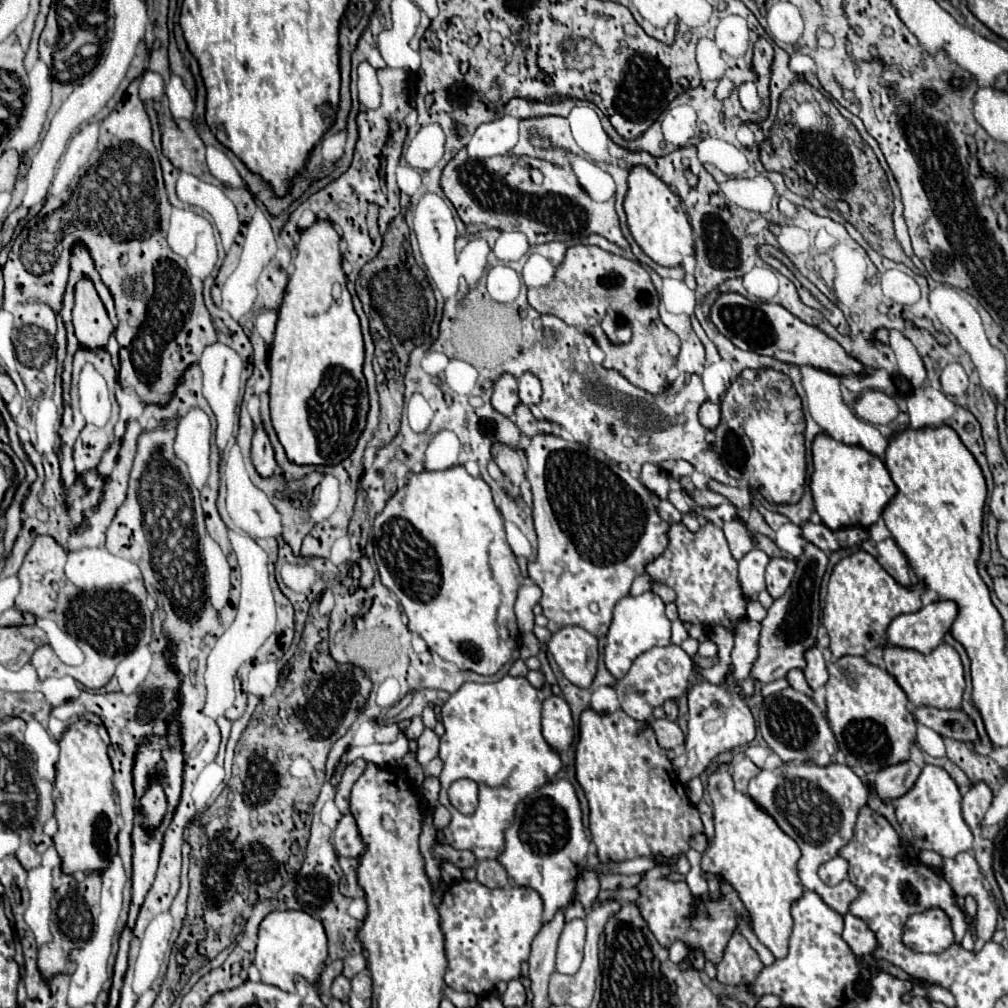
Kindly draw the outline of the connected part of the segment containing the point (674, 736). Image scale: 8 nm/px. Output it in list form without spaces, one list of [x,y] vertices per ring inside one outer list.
[[[651,718],[649,724],[655,730],[655,736],[657,736],[657,742],[661,744],[661,748],[669,750],[669,748],[677,748],[677,746],[681,746],[685,742],[685,736],[683,736],[681,728],[677,726],[677,722]]]

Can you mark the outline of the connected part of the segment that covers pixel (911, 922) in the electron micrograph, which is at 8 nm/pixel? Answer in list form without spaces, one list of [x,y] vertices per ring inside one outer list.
[[[941,908],[913,914],[904,925],[902,941],[913,951],[941,954],[953,944],[951,920]]]

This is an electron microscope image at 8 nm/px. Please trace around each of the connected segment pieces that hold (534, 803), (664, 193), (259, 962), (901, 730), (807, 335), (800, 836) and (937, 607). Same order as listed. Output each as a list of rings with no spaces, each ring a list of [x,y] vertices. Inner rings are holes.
[[[553,780],[539,786],[515,808],[513,824],[505,830],[505,850],[499,862],[515,886],[529,886],[539,892],[545,904],[543,922],[549,922],[559,908],[567,908],[575,894],[575,880],[587,860],[589,840],[581,822],[581,808],[569,780]]]
[[[637,164],[629,168],[629,190],[623,202],[627,226],[641,250],[661,266],[679,266],[685,256],[693,254],[693,232],[679,198],[651,170]]]
[[[275,910],[259,924],[259,940],[255,966],[261,972],[261,982],[277,986],[285,992],[293,990],[293,978],[303,976],[307,982],[319,982],[319,970],[327,960],[327,938],[321,920],[303,910]]]
[[[843,656],[829,664],[827,672],[827,720],[839,748],[847,754],[847,764],[859,766],[869,774],[885,764],[905,762],[915,738],[915,718],[907,708],[907,694],[897,680],[865,656]]]
[[[721,292],[711,304],[711,322],[715,328],[729,338],[737,348],[751,350],[757,354],[765,354],[795,366],[807,364],[819,370],[837,372],[837,374],[861,374],[863,366],[851,358],[833,338],[821,332],[815,326],[805,324],[795,314],[779,304],[769,302],[753,302],[737,292]]]
[[[783,764],[777,770],[761,770],[749,782],[749,796],[757,800],[757,804],[769,812],[775,822],[787,832],[801,848],[801,860],[797,864],[799,878],[807,890],[815,890],[833,910],[841,916],[849,910],[849,904],[857,898],[857,888],[831,888],[823,884],[817,876],[817,868],[835,858],[837,850],[843,848],[853,836],[853,826],[857,820],[857,812],[867,804],[867,786],[861,778],[843,764]]]
[[[939,600],[923,606],[917,612],[897,616],[887,628],[887,644],[913,648],[929,654],[951,632],[959,606],[953,600]]]

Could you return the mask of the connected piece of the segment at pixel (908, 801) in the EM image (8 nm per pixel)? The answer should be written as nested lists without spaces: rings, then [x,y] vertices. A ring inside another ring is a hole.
[[[927,764],[909,792],[893,800],[897,822],[905,838],[919,850],[935,850],[943,858],[953,858],[961,852],[969,852],[973,846],[973,834],[961,816],[961,794],[955,780],[947,770]]]

